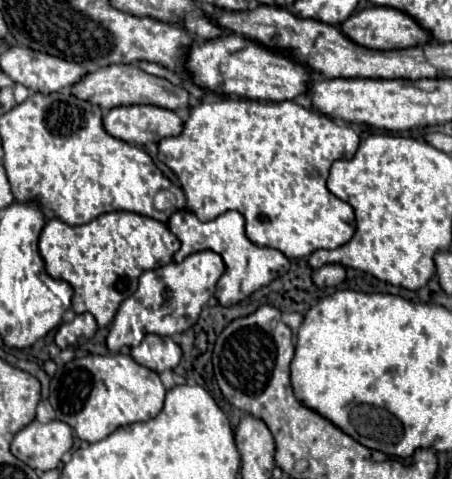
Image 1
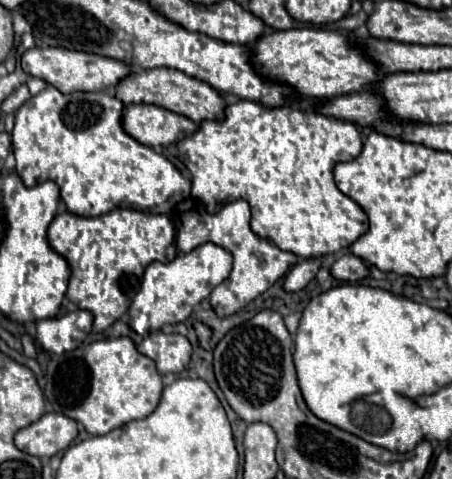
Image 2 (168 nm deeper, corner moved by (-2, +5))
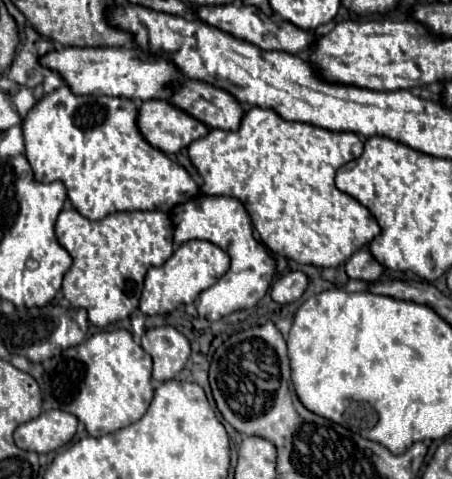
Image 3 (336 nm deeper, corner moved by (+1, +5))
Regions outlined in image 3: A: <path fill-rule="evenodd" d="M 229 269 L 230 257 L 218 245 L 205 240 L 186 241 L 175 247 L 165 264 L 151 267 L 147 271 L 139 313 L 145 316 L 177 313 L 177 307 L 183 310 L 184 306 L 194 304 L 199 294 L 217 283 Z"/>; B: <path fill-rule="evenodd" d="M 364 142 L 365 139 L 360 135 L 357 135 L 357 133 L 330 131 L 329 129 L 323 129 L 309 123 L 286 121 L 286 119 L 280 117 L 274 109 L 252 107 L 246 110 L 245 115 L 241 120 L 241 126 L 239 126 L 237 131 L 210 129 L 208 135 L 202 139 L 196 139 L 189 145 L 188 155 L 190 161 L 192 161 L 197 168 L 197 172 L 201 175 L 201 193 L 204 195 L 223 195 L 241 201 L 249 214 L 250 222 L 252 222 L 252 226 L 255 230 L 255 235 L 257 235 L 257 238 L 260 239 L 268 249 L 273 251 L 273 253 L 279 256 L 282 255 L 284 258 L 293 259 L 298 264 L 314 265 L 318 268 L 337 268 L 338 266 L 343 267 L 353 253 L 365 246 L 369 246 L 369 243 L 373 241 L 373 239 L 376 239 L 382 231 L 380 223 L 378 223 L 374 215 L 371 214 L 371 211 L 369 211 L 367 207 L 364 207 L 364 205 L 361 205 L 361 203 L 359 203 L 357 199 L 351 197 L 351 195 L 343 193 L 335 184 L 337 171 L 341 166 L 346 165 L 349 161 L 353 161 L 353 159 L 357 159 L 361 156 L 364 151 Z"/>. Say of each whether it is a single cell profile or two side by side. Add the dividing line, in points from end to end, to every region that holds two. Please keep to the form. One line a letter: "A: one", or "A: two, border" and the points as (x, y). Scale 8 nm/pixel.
A: one
B: one

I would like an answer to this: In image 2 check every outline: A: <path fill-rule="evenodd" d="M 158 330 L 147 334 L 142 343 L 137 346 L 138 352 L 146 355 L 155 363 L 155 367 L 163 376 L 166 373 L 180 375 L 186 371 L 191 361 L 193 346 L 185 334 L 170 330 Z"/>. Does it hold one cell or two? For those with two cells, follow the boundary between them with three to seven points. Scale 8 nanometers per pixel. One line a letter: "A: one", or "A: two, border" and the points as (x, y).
A: one

